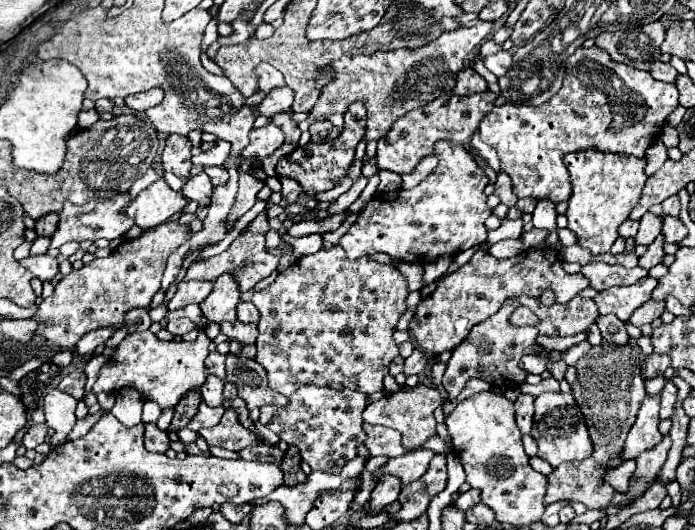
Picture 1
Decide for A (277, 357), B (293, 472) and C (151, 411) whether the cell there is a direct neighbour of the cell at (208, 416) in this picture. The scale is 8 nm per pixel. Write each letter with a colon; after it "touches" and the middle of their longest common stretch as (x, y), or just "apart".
A: apart
B: apart
C: apart

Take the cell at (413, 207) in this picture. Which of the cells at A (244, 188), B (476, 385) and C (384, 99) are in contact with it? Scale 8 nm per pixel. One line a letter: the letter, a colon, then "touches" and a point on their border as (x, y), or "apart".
A: apart
B: apart
C: apart

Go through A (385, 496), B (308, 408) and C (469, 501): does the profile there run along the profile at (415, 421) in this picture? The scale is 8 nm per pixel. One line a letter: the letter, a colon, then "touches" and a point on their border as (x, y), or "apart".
A: apart
B: touches (363, 413)
C: apart

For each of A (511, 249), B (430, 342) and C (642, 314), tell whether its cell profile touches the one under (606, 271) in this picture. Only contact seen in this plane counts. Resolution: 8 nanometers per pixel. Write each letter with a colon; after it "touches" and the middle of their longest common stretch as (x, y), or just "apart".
A: apart
B: touches (585, 278)
C: apart

